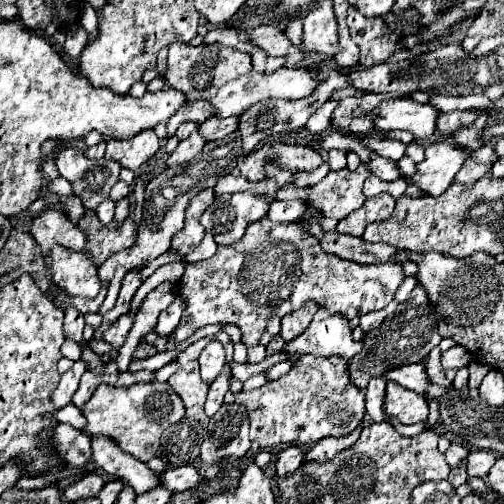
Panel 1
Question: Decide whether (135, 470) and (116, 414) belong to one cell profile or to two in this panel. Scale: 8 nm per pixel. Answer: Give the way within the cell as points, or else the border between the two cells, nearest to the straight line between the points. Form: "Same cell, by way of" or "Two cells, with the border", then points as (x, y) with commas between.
Two cells, with the border (91, 438), (109, 438), (117, 443), (125, 453), (147, 464)

